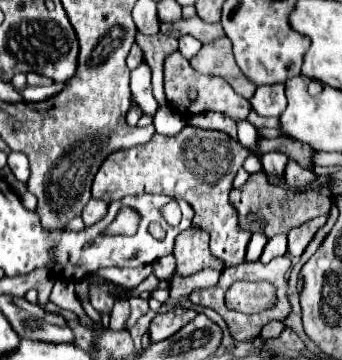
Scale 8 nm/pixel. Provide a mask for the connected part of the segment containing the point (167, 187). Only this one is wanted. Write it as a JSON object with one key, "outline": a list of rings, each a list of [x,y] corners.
{"outline":[[[186,125],[172,137],[156,133],[146,145],[112,153],[96,173],[92,183],[92,197],[106,203],[120,201],[126,195],[142,193],[166,193],[174,199],[184,199],[194,209],[192,227],[204,229],[212,235],[214,257],[224,261],[224,269],[234,267],[244,261],[250,233],[240,231],[236,211],[228,203],[228,193],[232,189],[236,171],[242,167],[248,155],[248,149],[244,149],[238,141],[230,139],[222,131],[208,131]]]}

